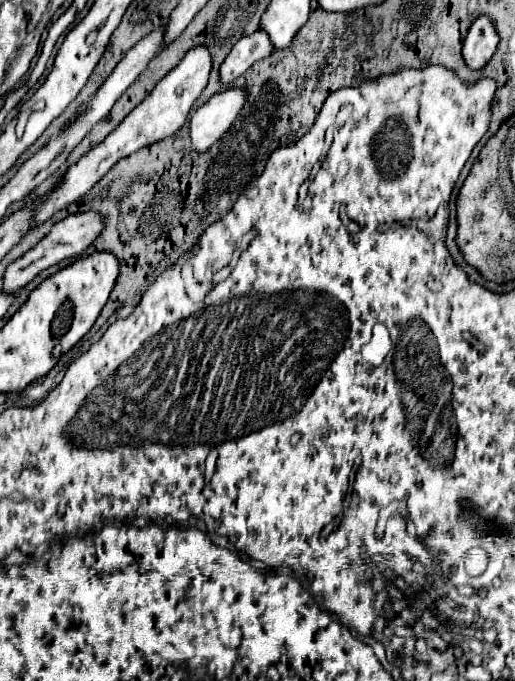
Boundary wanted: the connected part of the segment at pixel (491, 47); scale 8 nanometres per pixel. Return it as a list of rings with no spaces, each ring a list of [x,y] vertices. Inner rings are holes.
[[[477,17],[463,43],[463,59],[469,69],[483,69],[497,49],[497,31],[487,17]]]

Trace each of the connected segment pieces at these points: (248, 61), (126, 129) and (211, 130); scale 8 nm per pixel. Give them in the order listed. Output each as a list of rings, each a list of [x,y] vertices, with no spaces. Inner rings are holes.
[[[255,31],[253,35],[243,37],[241,41],[237,41],[237,45],[231,49],[231,53],[227,55],[227,59],[221,63],[221,83],[223,85],[231,85],[239,75],[243,75],[253,63],[257,63],[259,59],[267,57],[273,51],[273,45],[267,37],[267,33],[263,31]]]
[[[199,45],[199,47],[191,49],[183,57],[183,61],[155,85],[155,89],[149,93],[149,97],[141,105],[137,105],[103,143],[99,143],[85,157],[81,157],[73,167],[67,169],[67,173],[63,175],[63,181],[57,185],[57,189],[47,197],[47,201],[39,203],[39,207],[35,209],[33,223],[35,225],[43,223],[55,211],[67,207],[69,203],[79,201],[121,157],[127,157],[145,145],[151,145],[155,141],[161,141],[161,139],[173,135],[185,123],[191,105],[195,103],[199,93],[205,89],[209,71],[211,71],[211,55],[209,55],[207,47]]]
[[[227,89],[201,105],[189,121],[193,147],[197,151],[207,151],[215,141],[219,141],[221,135],[233,125],[243,101],[247,101],[247,95],[241,93],[241,89]]]

